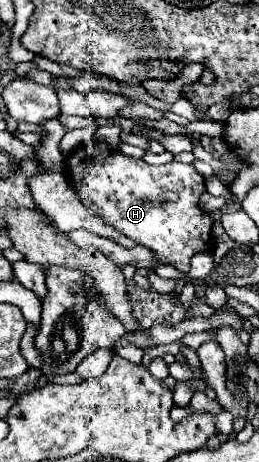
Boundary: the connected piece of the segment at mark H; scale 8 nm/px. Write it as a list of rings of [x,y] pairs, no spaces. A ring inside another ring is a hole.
[[[84,145],[68,157],[68,171],[74,189],[88,211],[100,215],[106,225],[112,225],[136,245],[150,249],[156,263],[172,265],[178,271],[188,273],[190,259],[212,249],[210,235],[214,221],[198,207],[200,195],[206,193],[206,185],[192,165],[170,161],[156,167],[116,149]]]

